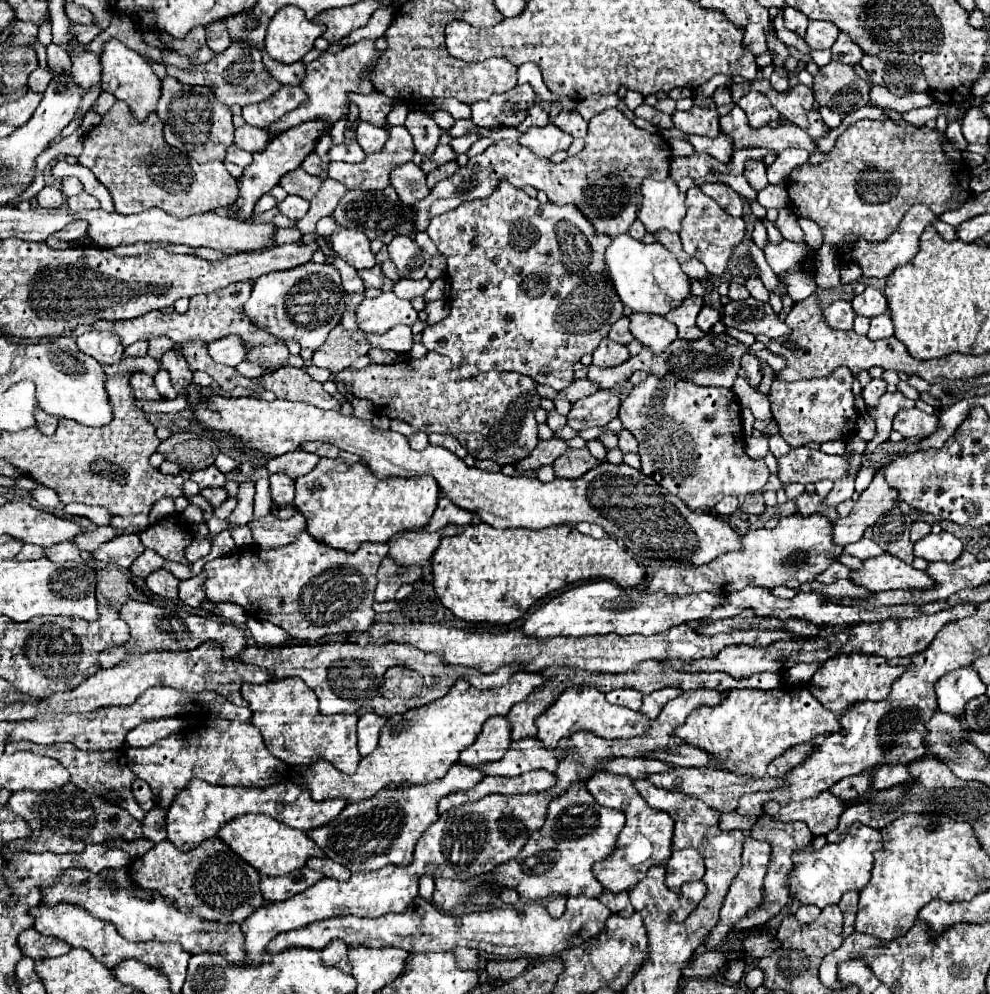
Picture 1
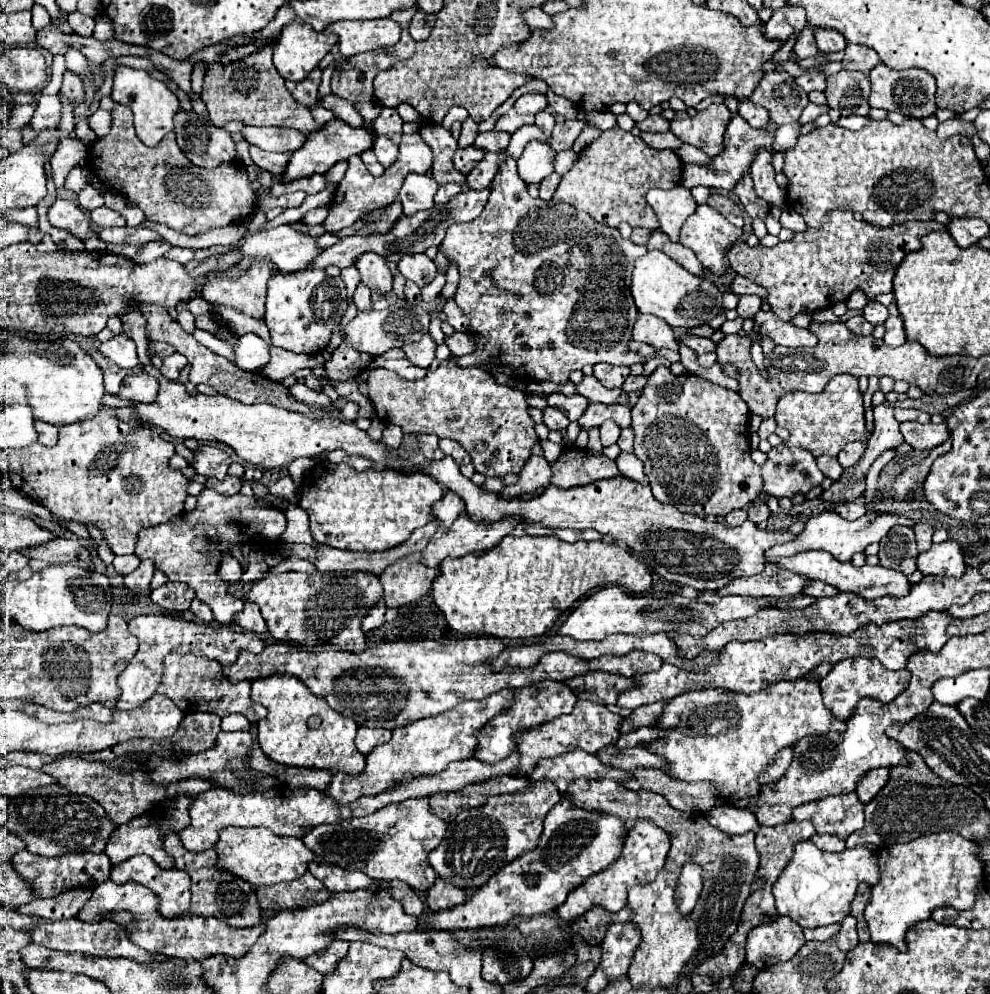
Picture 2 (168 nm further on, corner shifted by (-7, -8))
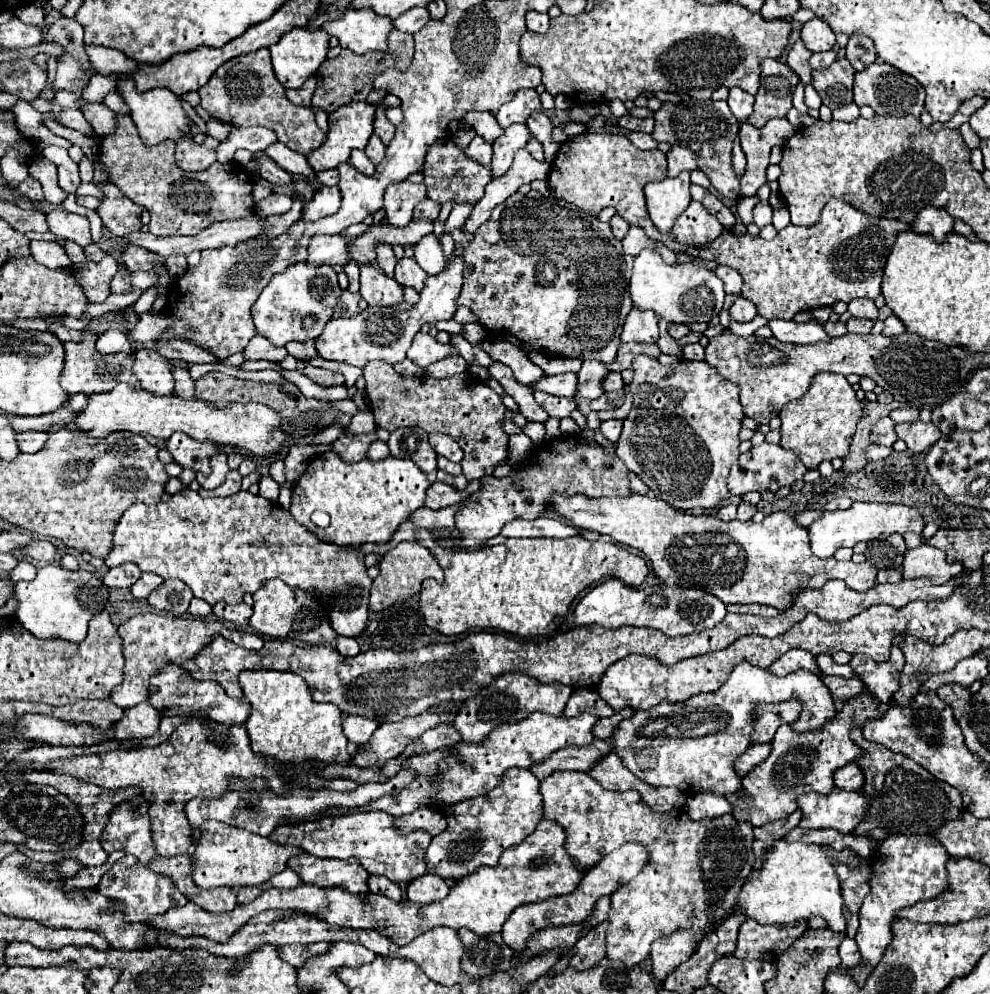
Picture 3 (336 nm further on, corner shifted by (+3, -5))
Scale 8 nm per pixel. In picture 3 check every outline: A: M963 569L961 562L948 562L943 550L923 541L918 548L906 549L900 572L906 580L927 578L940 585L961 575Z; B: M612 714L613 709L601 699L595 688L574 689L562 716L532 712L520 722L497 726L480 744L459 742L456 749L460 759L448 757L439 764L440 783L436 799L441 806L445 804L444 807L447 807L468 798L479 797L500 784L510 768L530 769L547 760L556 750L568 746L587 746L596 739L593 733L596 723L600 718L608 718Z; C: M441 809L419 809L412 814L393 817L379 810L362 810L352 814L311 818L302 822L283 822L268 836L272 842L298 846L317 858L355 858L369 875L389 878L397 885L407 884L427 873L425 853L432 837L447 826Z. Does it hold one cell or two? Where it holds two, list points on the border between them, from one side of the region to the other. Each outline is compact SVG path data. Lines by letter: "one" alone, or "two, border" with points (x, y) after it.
A: one
B: two, border (564, 715), (572, 716), (579, 712), (587, 711), (599, 719)
C: two, border (394, 817), (393, 822), (401, 830), (409, 832), (422, 828), (432, 836)

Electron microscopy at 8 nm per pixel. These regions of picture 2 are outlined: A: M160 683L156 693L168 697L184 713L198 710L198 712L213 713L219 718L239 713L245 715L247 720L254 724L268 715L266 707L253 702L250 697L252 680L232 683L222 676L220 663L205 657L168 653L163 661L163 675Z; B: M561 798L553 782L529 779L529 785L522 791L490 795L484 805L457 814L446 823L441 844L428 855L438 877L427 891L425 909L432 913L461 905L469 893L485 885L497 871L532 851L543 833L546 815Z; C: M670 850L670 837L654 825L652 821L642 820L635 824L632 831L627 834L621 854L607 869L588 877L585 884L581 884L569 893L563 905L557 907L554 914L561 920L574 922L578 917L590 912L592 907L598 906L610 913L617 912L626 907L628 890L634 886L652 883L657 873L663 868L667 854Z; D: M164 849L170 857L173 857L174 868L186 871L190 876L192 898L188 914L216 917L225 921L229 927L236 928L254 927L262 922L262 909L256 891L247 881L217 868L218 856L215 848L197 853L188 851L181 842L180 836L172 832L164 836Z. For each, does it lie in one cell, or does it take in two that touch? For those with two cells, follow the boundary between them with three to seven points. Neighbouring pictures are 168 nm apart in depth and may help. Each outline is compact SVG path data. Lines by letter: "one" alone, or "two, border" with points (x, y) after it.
A: one
B: two, border (438, 876), (450, 884), (462, 888), (467, 894)
C: one
D: one

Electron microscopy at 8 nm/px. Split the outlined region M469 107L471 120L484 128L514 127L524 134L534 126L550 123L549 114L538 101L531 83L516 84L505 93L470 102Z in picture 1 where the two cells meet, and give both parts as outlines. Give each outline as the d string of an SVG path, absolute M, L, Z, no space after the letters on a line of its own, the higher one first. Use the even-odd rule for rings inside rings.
M531 83L516 84L505 93L470 102L471 120L479 127L497 129L520 125L532 106L539 103Z
M539 102L529 109L526 119L524 119L520 125L517 125L517 128L524 134L528 129L533 128L534 126L546 126L550 123L548 115L548 112L545 111Z

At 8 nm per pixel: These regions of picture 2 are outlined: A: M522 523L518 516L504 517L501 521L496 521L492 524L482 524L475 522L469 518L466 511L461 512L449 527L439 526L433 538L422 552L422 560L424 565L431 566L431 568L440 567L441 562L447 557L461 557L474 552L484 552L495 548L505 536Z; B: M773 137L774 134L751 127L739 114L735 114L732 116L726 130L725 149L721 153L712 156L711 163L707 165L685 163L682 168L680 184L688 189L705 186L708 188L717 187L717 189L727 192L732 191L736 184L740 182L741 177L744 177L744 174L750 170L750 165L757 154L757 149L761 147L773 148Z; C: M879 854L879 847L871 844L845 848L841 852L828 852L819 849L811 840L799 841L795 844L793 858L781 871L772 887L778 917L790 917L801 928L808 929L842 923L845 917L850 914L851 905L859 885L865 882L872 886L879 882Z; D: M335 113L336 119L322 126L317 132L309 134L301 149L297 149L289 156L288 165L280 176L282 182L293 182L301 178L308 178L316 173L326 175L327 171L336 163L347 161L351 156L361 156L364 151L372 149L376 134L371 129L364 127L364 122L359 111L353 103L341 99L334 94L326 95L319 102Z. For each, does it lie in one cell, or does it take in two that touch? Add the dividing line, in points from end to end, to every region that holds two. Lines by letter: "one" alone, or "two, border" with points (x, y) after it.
A: one
B: one
C: one
D: two, border (336, 118), (338, 117), (353, 126), (363, 127)

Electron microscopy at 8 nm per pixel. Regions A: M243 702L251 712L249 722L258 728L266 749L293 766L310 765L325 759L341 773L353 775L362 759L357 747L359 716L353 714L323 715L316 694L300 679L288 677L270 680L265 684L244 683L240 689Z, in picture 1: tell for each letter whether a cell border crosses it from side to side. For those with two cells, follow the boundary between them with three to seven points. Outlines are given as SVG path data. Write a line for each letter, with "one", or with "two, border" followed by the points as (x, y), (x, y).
A: one

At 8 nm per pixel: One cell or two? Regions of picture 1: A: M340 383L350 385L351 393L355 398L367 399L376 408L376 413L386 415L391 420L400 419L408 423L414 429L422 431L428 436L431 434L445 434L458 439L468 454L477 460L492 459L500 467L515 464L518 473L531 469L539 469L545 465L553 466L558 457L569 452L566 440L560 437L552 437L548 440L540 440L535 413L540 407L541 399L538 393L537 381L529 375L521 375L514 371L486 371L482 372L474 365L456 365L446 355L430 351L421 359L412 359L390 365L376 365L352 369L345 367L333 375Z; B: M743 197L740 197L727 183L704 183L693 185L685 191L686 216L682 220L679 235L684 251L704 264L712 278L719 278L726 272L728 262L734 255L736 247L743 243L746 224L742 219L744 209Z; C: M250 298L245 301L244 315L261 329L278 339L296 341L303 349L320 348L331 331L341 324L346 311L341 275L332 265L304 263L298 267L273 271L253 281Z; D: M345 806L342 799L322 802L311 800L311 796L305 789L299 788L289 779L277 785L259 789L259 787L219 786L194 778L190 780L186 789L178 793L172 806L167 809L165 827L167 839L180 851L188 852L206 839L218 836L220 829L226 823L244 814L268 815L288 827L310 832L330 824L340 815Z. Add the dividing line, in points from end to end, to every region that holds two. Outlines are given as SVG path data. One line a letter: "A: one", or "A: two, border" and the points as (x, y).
A: two, border (540, 440), (527, 457), (515, 464)
B: two, border (699, 186), (702, 191), (728, 213), (741, 218)
C: one
D: one

